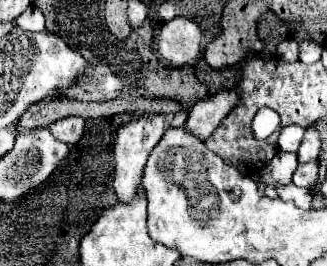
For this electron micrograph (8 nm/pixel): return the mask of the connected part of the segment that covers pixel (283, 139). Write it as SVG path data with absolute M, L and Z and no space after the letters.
M285 127L279 135L279 151L297 151L303 139L303 127Z

